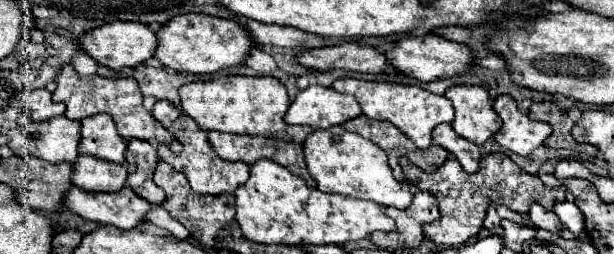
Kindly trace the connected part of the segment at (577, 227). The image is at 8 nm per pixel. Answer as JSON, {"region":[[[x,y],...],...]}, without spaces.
{"region":[[[567,200],[565,202],[557,202],[553,212],[559,216],[561,224],[565,228],[569,228],[577,238],[583,236],[583,232],[585,232],[583,230],[583,214],[579,214],[579,210],[577,210],[577,206],[573,202],[567,202]]]}

